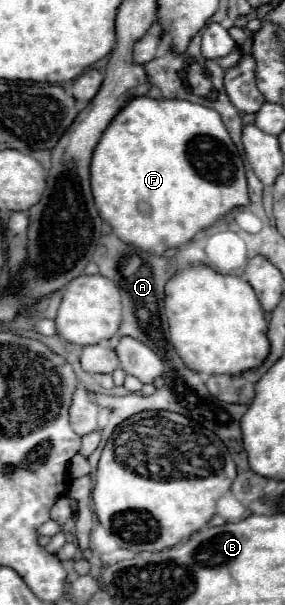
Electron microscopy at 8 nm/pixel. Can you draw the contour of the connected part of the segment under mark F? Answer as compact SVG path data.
M130 99L94 149L90 185L100 217L112 227L114 235L152 255L188 245L196 233L212 227L232 209L250 203L242 157L220 115L204 105L180 99Z

